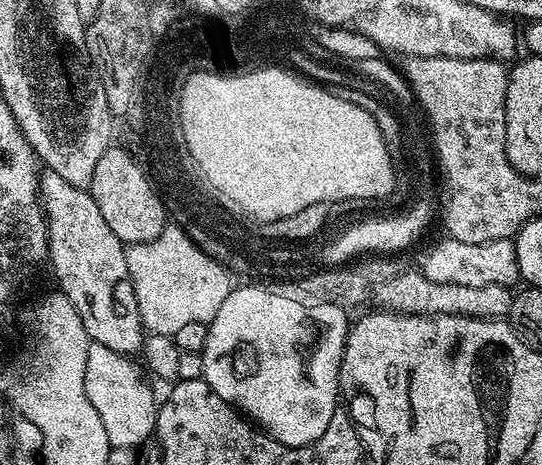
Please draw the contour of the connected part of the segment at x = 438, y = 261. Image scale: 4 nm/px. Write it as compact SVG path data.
M442 237L442 242L437 242L429 250L425 263L419 266L420 273L427 276L427 280L435 280L435 284L467 284L467 288L483 288L487 284L499 284L510 288L518 285L521 273L515 256L515 241L513 238L491 240L487 244L463 244L463 240Z

